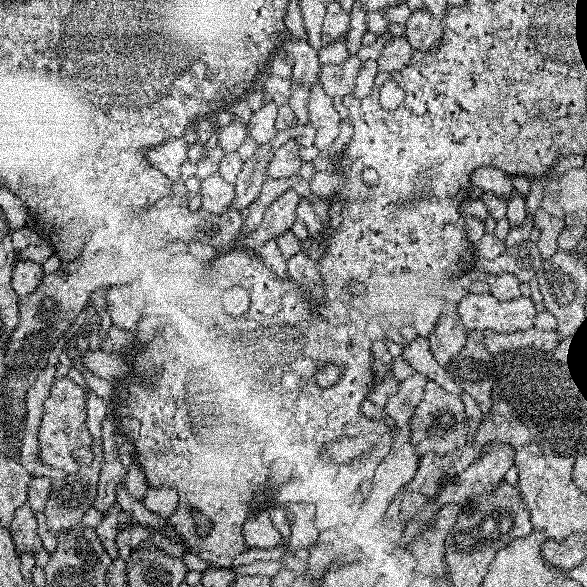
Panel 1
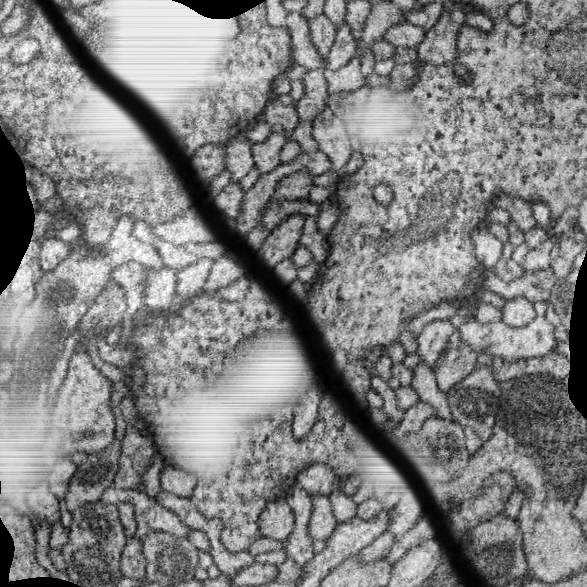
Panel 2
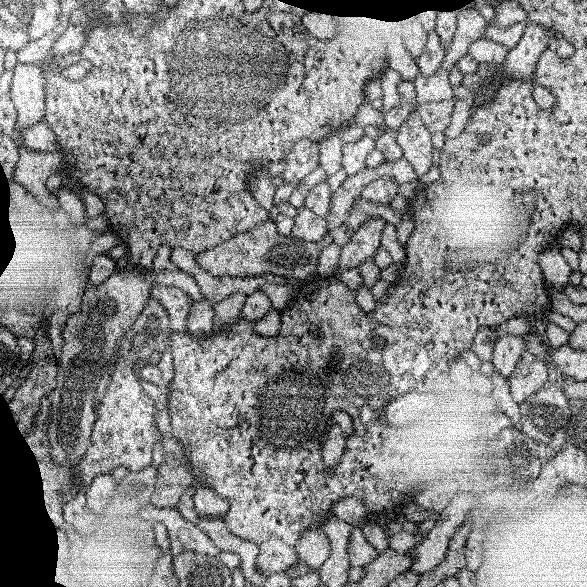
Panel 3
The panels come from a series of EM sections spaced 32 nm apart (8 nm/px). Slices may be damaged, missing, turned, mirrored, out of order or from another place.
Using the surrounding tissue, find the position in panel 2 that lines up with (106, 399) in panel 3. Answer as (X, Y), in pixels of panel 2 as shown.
(62, 384)

